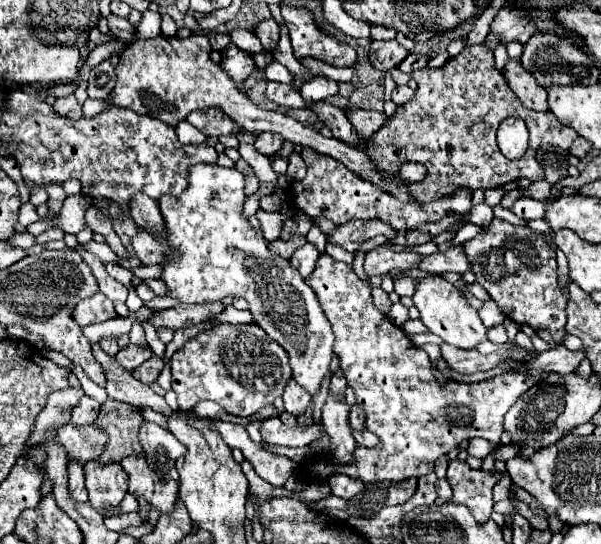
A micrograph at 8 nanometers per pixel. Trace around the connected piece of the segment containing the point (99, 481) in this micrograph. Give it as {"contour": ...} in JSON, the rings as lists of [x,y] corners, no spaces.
{"contour":[[[89,461],[85,465],[85,477],[89,503],[103,517],[111,507],[119,507],[123,497],[127,495],[127,475],[117,463],[103,467],[99,465],[99,461]]]}

